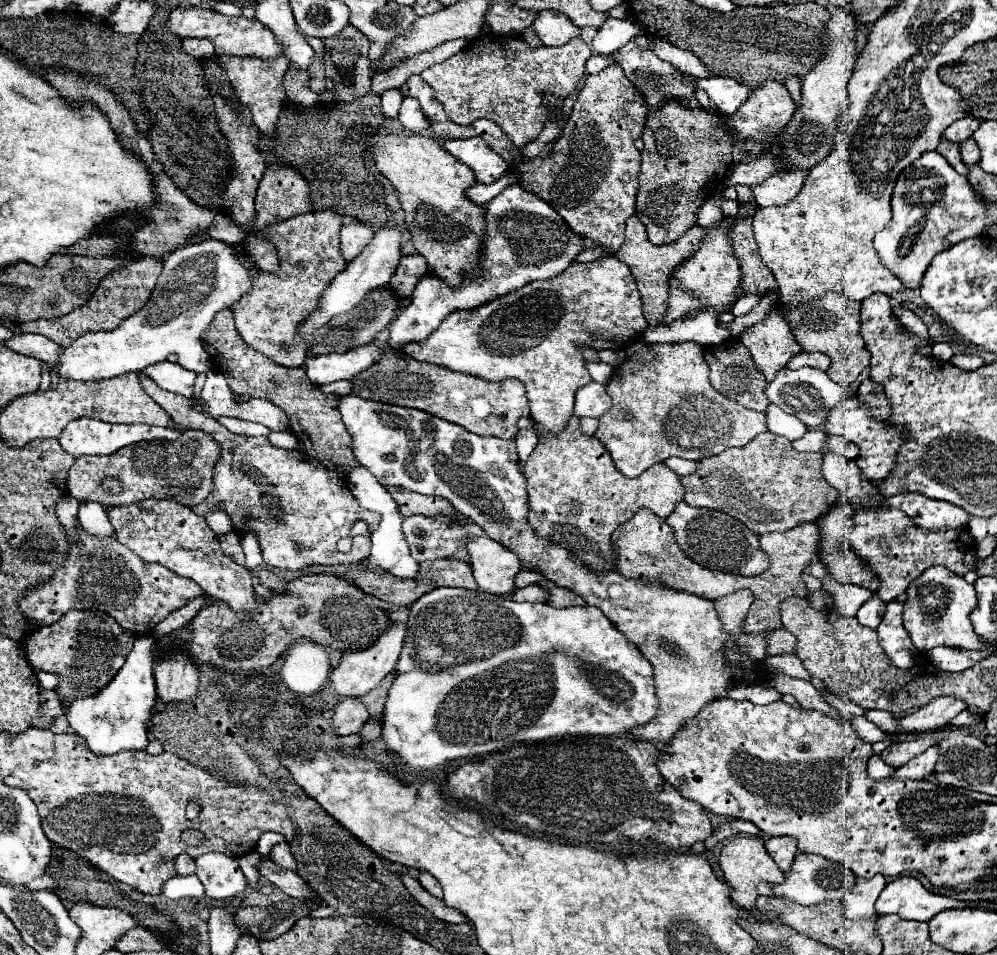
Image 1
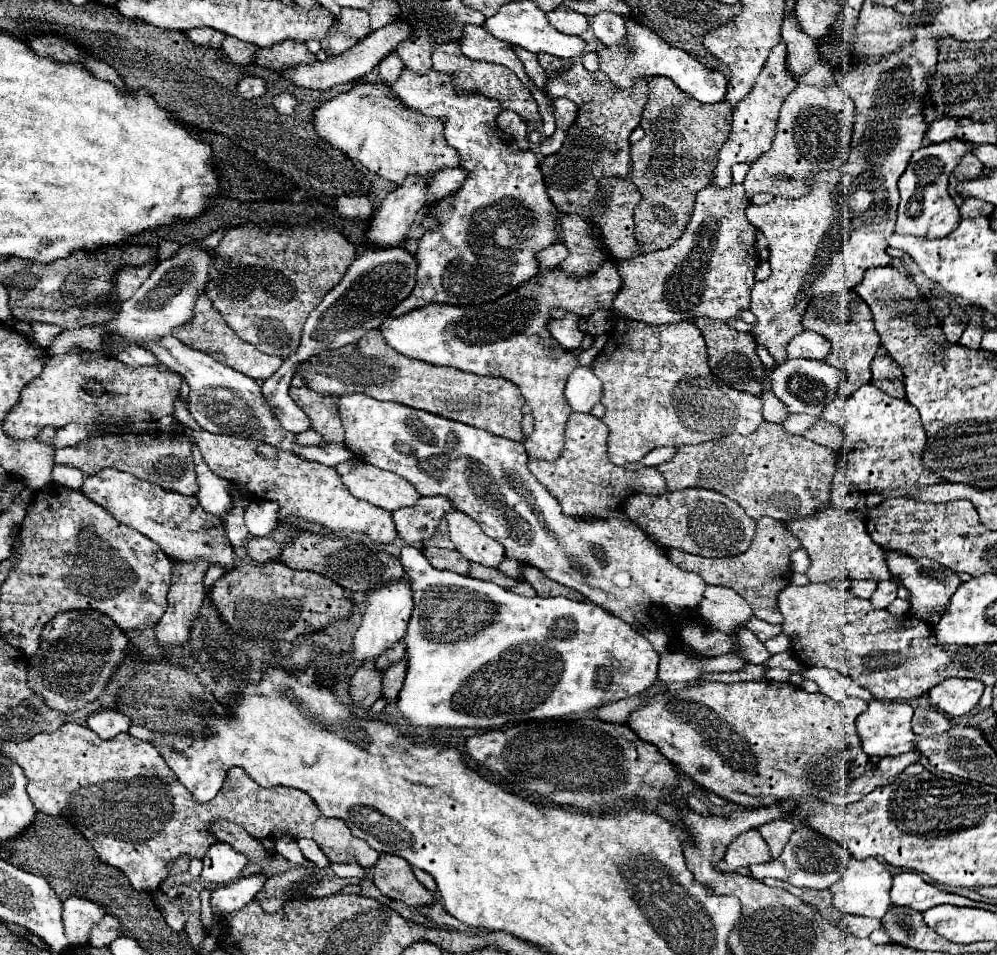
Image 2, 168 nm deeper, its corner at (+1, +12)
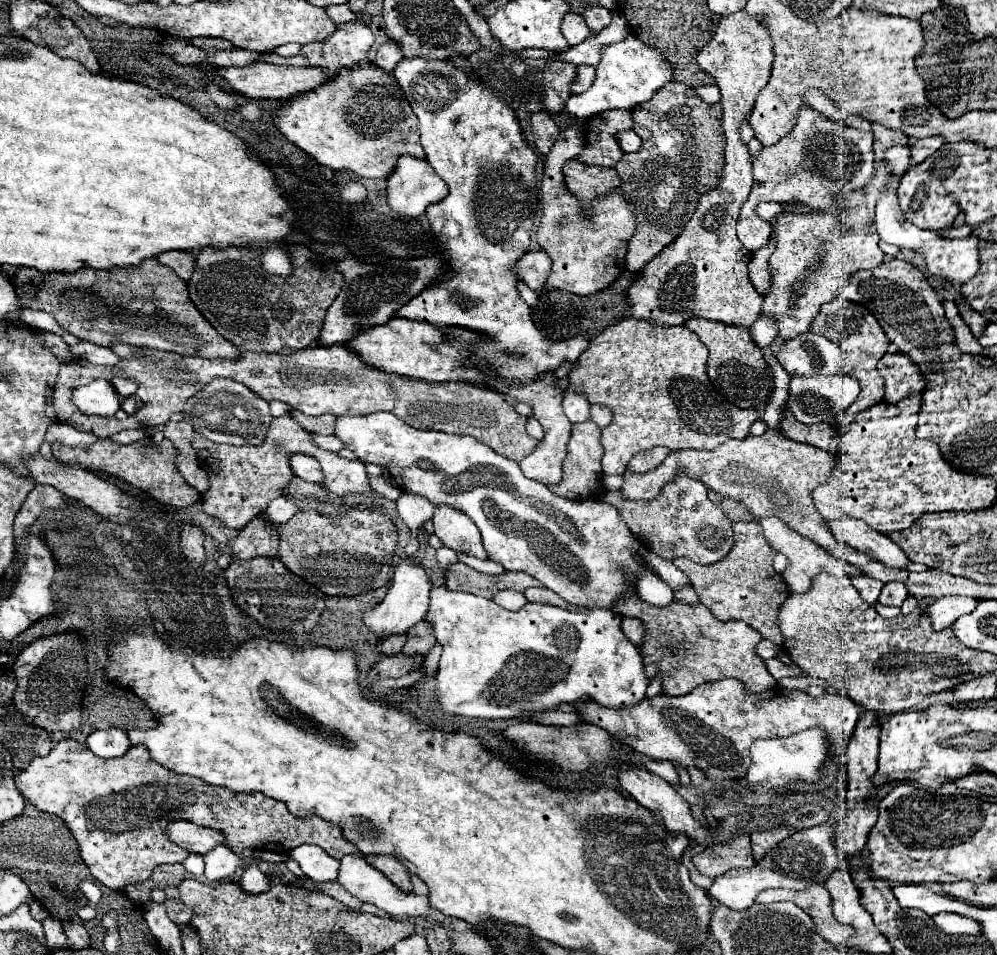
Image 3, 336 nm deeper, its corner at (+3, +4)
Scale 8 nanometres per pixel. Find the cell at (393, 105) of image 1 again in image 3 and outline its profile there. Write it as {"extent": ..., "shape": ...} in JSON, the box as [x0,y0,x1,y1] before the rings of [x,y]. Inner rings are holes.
{"extent":[375,42,403,72],"shape":[[[385,42],[377,48],[377,54],[375,54],[375,64],[379,68],[385,68],[385,72],[393,72],[393,68],[397,66],[397,62],[401,62],[403,58],[403,52],[401,52],[401,46],[395,44],[395,42]]]}

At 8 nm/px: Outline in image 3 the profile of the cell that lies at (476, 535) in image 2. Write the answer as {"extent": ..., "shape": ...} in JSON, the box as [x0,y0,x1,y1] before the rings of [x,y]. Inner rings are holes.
{"extent":[431,504,487,560],"shape":[[[437,504],[431,522],[435,534],[447,548],[455,552],[465,552],[481,560],[487,558],[487,552],[481,544],[479,528],[473,524],[469,516],[461,514],[457,508],[451,508],[447,504]]]}

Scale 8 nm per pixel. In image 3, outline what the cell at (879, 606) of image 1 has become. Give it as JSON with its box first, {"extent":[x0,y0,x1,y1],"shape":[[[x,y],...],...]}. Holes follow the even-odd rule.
{"extent":[879,582,909,606],"shape":[[[889,582],[889,584],[883,584],[879,602],[885,606],[901,606],[907,596],[909,596],[909,592],[903,582]]]}

